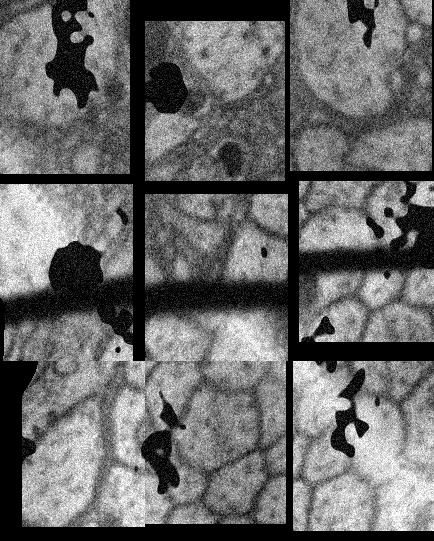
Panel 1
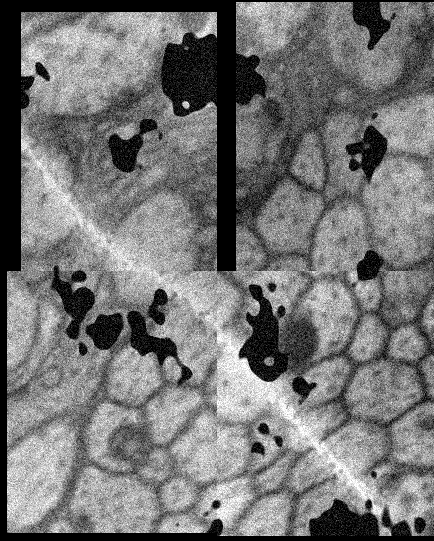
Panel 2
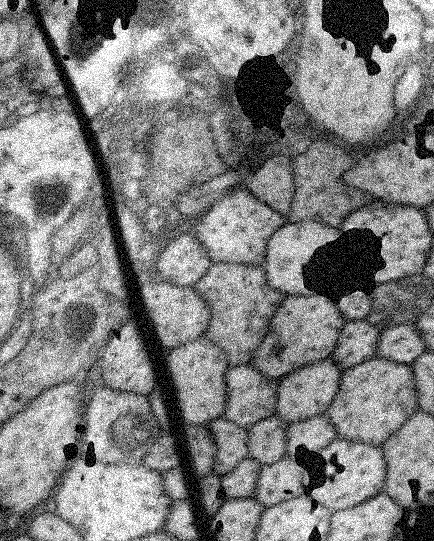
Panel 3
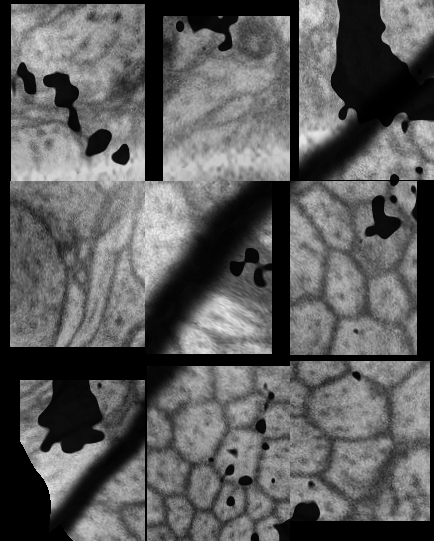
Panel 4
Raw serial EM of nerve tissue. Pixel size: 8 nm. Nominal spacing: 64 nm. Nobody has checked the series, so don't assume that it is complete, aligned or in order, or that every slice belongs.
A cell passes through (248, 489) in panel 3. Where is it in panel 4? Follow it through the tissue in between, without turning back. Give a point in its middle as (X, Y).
(244, 415)

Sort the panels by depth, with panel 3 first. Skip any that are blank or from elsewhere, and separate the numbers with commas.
3, 1, 2, 4

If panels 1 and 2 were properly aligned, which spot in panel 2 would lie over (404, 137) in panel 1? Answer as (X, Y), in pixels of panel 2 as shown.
(410, 111)

